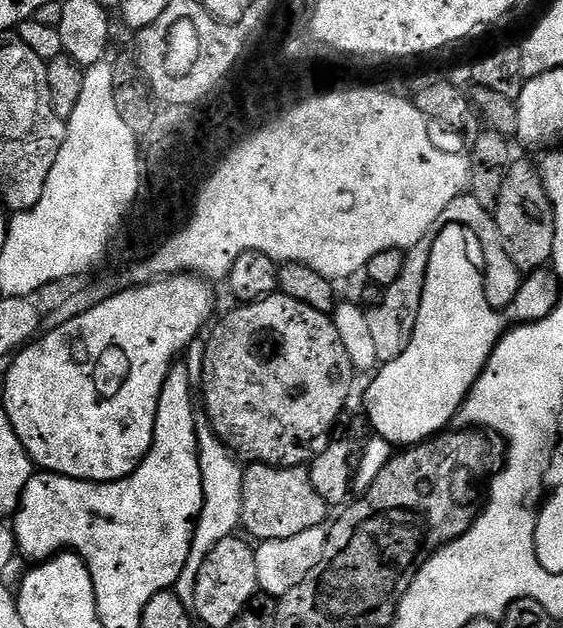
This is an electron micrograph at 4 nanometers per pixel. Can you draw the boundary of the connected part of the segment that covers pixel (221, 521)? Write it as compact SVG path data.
M206 416L197 417L198 433L198 464L201 466L201 483L203 493L202 513L195 525L194 539L191 542L189 560L181 577L173 588L178 599L187 606L194 608L196 601L197 577L205 558L217 545L230 538L242 524L243 506L241 505L241 489L243 488L243 472L240 462L232 455L230 448L220 442Z

